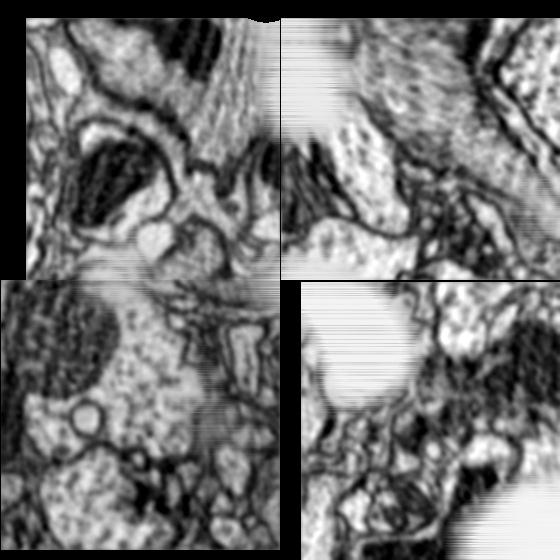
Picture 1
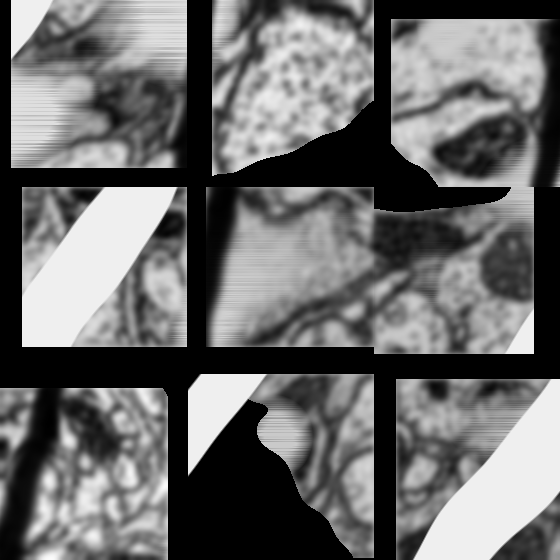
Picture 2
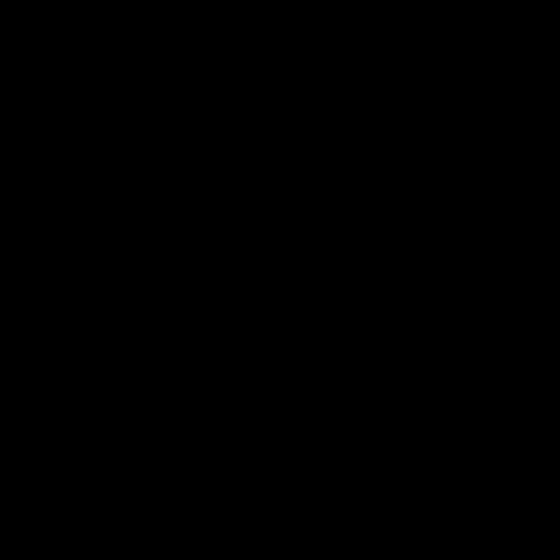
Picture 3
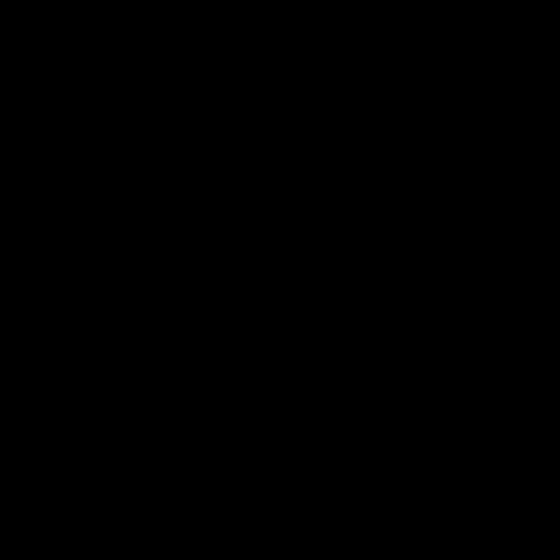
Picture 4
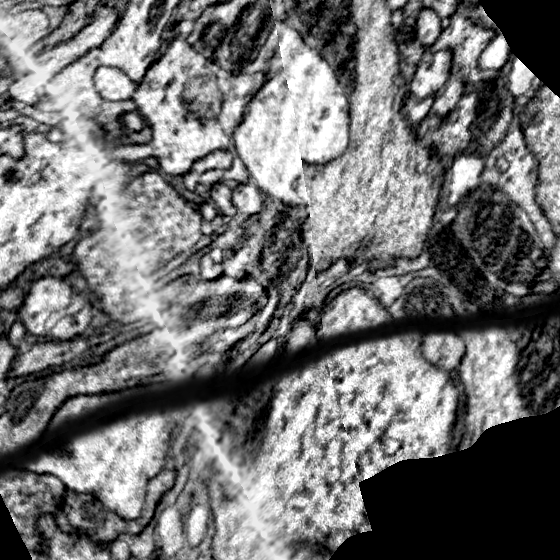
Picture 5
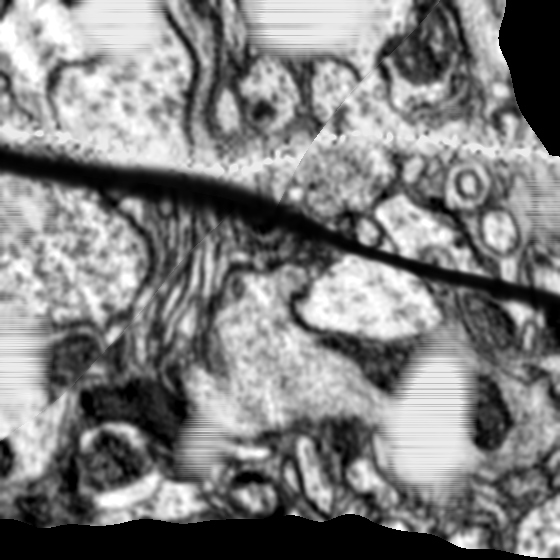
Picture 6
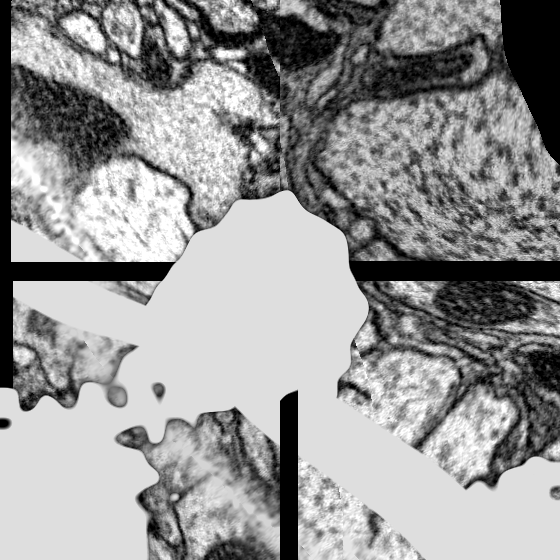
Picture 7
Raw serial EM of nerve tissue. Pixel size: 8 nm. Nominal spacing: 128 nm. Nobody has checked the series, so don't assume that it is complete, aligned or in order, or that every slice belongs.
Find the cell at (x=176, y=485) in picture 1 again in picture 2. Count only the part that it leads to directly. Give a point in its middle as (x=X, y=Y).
(x=496, y=397)

